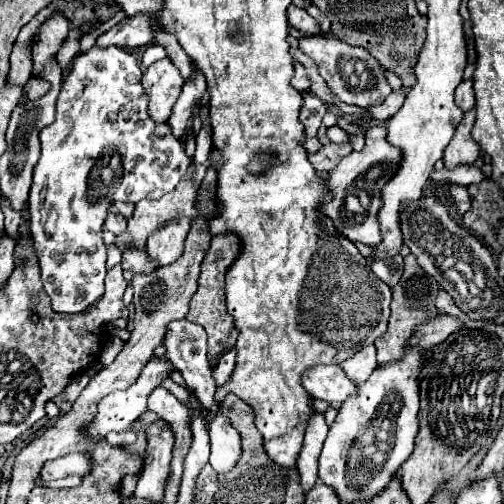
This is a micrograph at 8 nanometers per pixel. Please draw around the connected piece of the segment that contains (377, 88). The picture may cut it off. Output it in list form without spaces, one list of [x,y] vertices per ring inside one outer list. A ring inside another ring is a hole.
[[[333,37],[299,39],[299,47],[303,53],[313,57],[313,61],[317,63],[319,75],[325,79],[329,89],[347,105],[357,105],[357,107],[377,105],[377,103],[383,103],[383,99],[391,93],[391,87],[387,83],[381,63],[373,55],[369,55],[369,51],[365,51],[363,47],[353,47]]]

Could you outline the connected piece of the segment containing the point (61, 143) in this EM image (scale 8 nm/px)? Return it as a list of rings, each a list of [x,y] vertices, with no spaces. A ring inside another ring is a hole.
[[[93,45],[73,59],[61,83],[55,121],[39,133],[41,157],[33,171],[29,229],[39,257],[43,289],[57,313],[85,311],[105,291],[107,251],[103,245],[103,221],[109,205],[113,201],[137,203],[141,199],[159,199],[167,191],[173,191],[191,165],[191,157],[187,157],[183,143],[171,135],[171,127],[167,123],[155,123],[149,117],[149,97],[141,87],[141,75],[141,67],[131,53],[119,47]]]

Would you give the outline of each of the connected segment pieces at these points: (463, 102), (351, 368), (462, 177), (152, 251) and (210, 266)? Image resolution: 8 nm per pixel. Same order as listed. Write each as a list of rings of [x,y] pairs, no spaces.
[[[473,79],[461,81],[457,91],[455,91],[455,103],[463,109],[469,111],[475,105],[475,93],[473,93]]]
[[[373,345],[359,349],[351,359],[345,359],[343,363],[339,363],[341,371],[349,379],[353,379],[353,383],[363,383],[373,373],[375,365],[377,365],[377,353]]]
[[[460,165],[453,170],[443,168],[442,170],[433,170],[429,176],[429,180],[434,182],[449,181],[460,185],[477,184],[487,179],[480,168],[475,165]]]
[[[181,221],[169,227],[159,229],[155,235],[147,239],[147,253],[163,267],[179,259],[183,255],[183,243],[189,231],[189,221]]]
[[[217,235],[211,239],[211,247],[201,263],[201,275],[197,281],[199,287],[197,287],[195,295],[191,297],[189,313],[185,317],[187,321],[197,323],[207,331],[207,335],[209,335],[209,359],[219,355],[219,351],[227,343],[229,331],[233,329],[233,319],[225,309],[225,273],[227,273],[227,267],[231,267],[231,263],[235,261],[235,255],[239,255],[239,237],[237,235]]]

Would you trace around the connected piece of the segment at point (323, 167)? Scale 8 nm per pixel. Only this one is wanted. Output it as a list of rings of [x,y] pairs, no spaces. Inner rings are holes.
[[[329,143],[323,145],[317,153],[309,153],[309,161],[315,167],[315,173],[319,177],[325,177],[327,171],[335,167],[335,163],[339,163],[339,159],[347,153],[351,153],[351,143]]]

